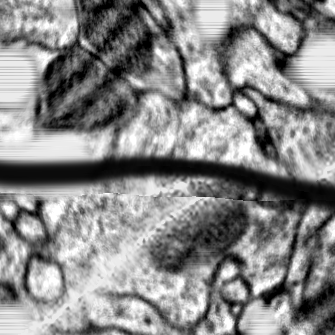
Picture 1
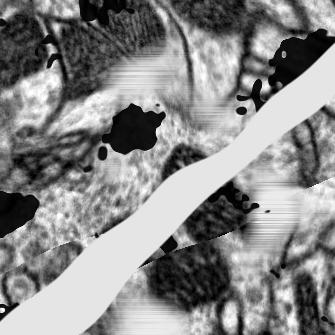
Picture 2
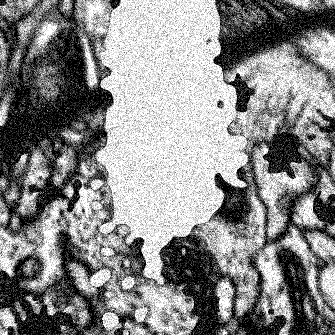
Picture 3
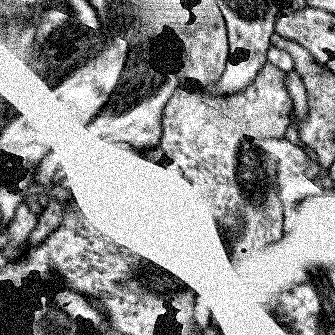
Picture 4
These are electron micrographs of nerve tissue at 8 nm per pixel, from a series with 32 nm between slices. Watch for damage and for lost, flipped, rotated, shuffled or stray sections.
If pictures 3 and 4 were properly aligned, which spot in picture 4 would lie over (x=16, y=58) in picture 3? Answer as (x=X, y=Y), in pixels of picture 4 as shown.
(x=29, y=33)

